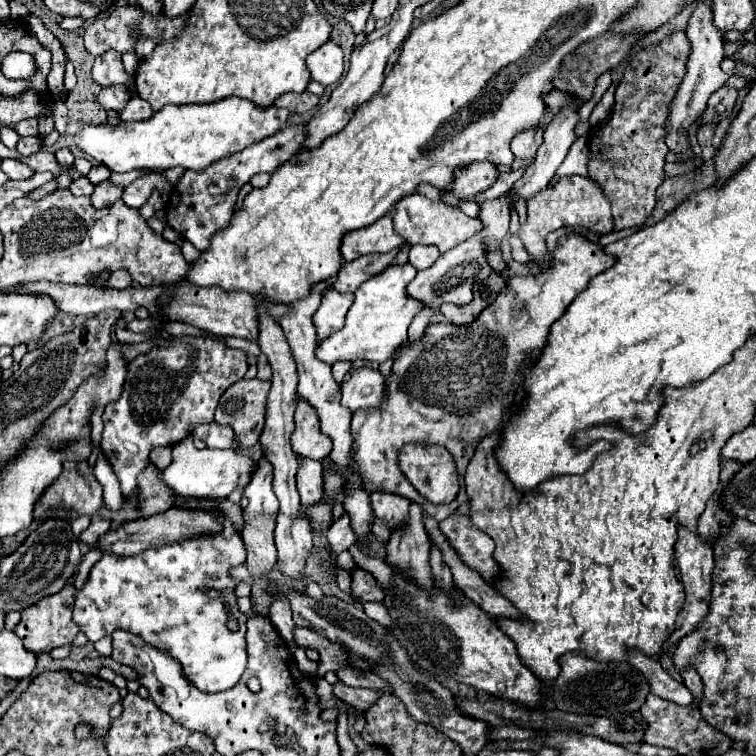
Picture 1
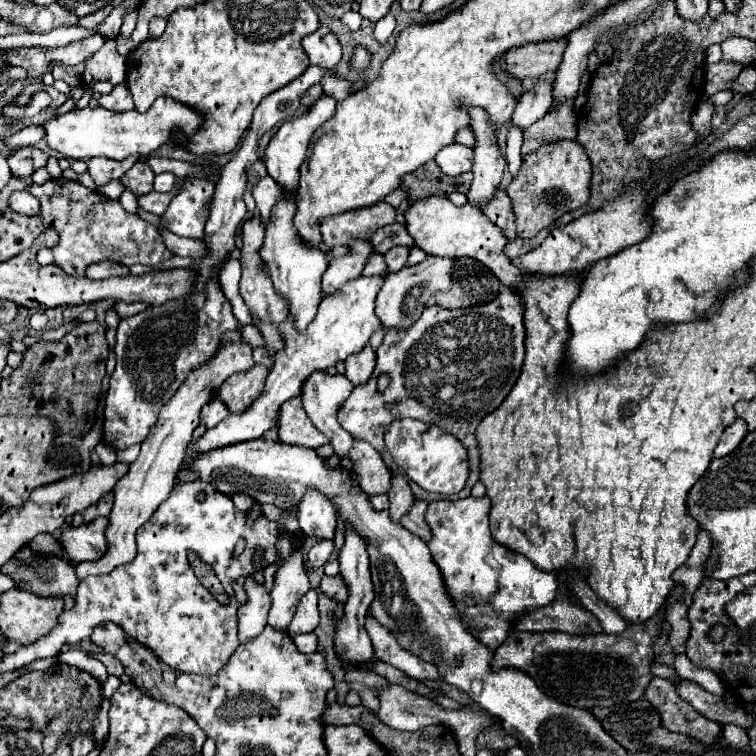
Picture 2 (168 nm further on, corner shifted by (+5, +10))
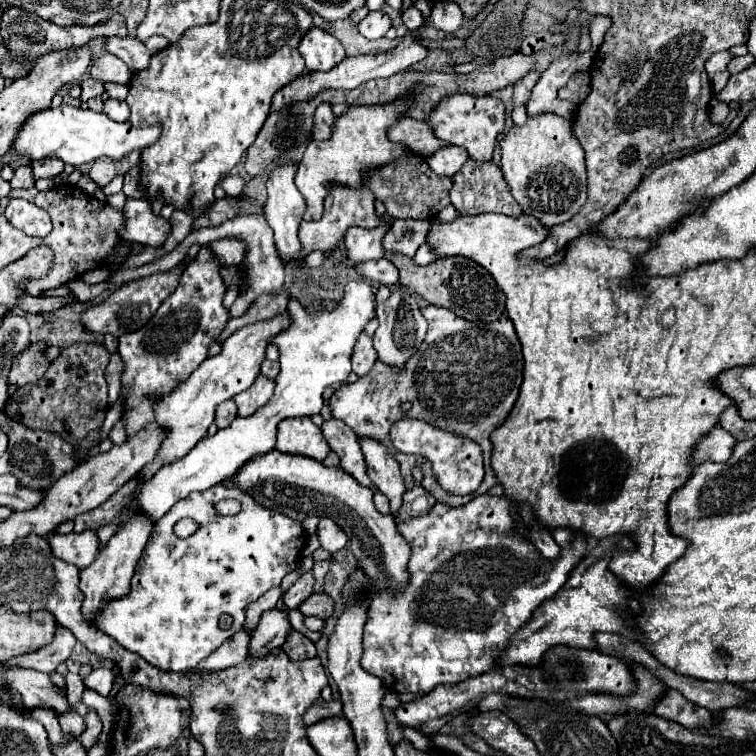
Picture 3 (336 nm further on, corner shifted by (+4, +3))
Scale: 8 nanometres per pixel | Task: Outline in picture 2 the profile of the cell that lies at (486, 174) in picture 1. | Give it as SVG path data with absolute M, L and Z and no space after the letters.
M452 144L452 146L446 146L444 150L440 150L440 154L436 154L434 160L444 174L458 176L472 168L472 158L474 158L472 148L462 146L462 144Z

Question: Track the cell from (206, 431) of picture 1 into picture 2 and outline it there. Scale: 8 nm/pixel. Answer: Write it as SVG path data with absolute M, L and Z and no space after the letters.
M216 396L212 402L208 402L202 408L202 424L206 428L214 428L218 422L222 422L226 416L230 416L230 410L224 406L224 402Z

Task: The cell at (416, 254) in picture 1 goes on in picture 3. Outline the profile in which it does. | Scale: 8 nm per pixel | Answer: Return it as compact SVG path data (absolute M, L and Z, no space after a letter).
M381 257L377 261L369 261L369 263L361 263L355 267L363 277L377 281L377 283L385 283L385 285L395 285L399 281L399 273L397 267L387 259Z

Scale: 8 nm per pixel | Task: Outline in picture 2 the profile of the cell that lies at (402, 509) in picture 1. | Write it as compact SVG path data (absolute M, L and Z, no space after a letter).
M354 440L350 454L340 464L358 476L360 488L366 494L386 494L390 490L390 470L368 442Z

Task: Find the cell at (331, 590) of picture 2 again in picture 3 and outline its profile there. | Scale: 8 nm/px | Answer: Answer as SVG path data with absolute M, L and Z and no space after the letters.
M313 593L311 597L307 597L301 607L303 615L315 615L315 617L321 617L321 619L327 619L333 615L335 611L335 605L333 605L333 599L327 595L327 593Z

